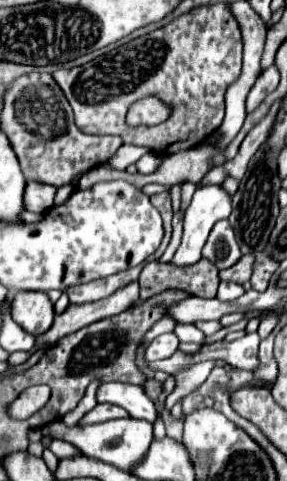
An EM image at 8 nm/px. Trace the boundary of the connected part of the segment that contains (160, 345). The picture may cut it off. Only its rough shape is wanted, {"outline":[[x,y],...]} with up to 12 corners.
{"outline":[[161,334],[147,346],[145,360],[169,358],[175,334]]}

